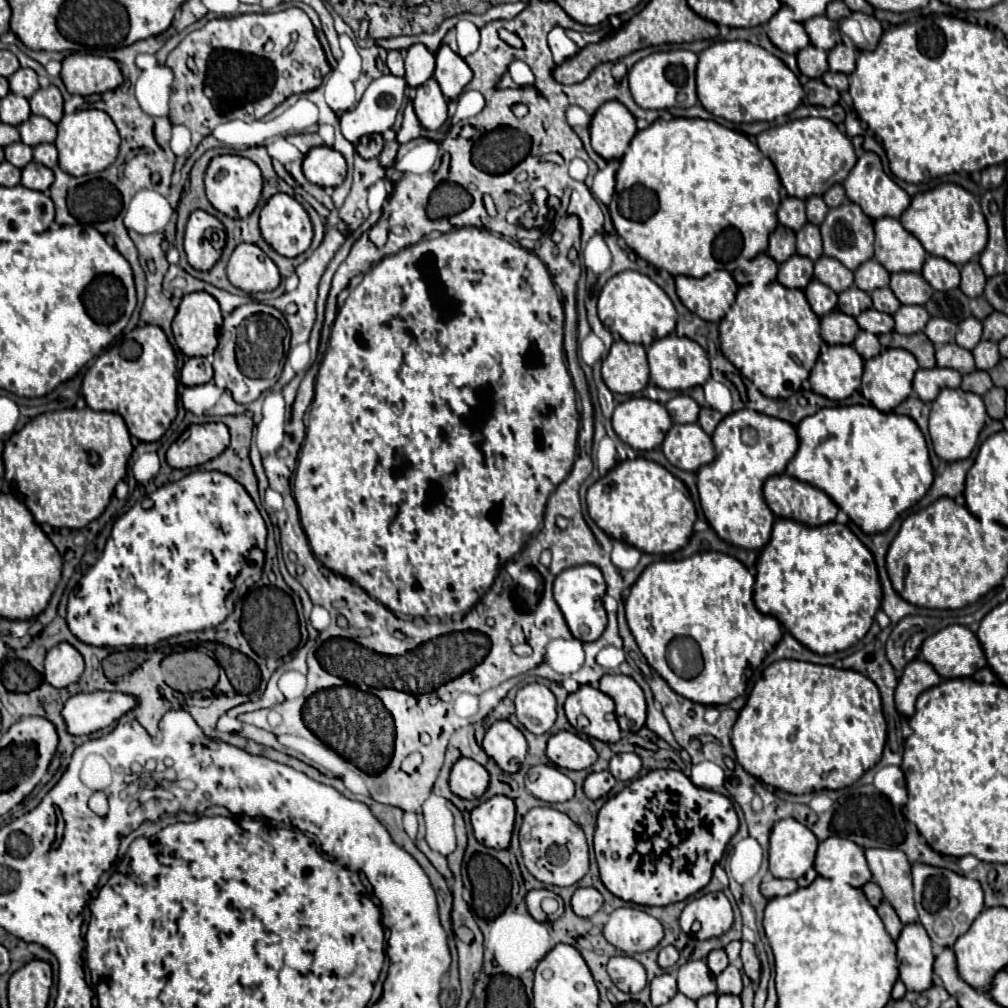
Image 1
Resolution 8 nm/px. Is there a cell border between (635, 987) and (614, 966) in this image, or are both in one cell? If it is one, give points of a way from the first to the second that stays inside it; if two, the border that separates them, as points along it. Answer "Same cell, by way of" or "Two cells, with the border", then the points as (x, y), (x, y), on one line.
Same cell, by way of (626, 973)

